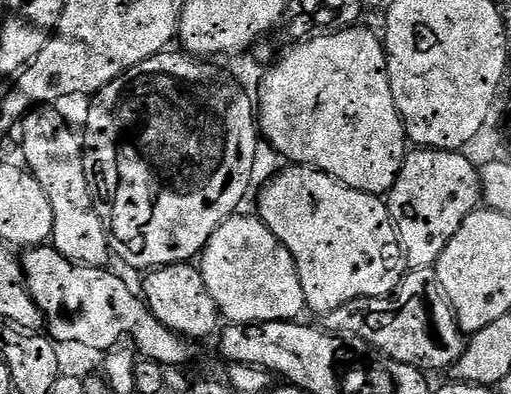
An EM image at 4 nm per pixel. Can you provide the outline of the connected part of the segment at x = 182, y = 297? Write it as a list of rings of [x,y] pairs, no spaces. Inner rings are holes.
[[[190,263],[165,265],[159,269],[149,270],[145,277],[146,282],[143,283],[142,289],[140,288],[141,296],[156,315],[156,319],[164,323],[164,327],[175,329],[183,336],[192,339],[210,336],[213,338],[219,332],[218,305],[210,297],[208,287],[202,278],[201,268]]]

